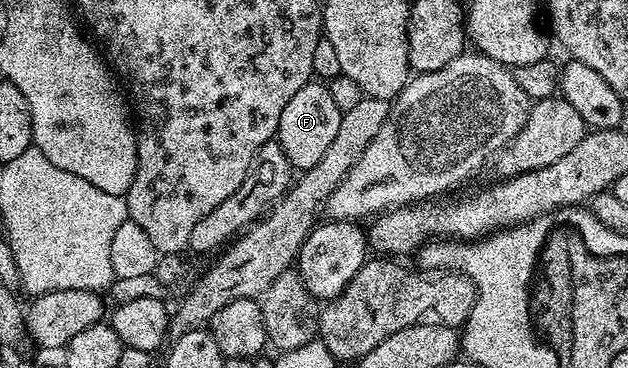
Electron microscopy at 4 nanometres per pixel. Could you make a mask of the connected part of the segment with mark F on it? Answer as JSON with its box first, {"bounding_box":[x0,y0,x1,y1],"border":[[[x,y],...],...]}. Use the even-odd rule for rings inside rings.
{"bounding_box":[275,81,341,172],"border":[[[310,81],[286,101],[286,109],[282,109],[280,124],[275,133],[280,147],[286,153],[290,165],[297,172],[309,171],[312,166],[326,154],[326,149],[333,144],[337,136],[341,111],[334,105],[334,97],[330,97],[327,86],[320,81]]]}

